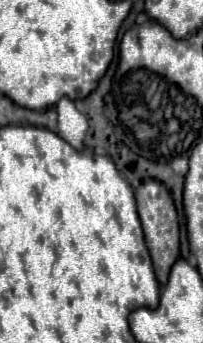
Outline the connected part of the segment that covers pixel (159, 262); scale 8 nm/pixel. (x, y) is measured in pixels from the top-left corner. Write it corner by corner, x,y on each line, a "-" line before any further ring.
148,179
146,183
142,183
136,189
136,201
138,201
138,215
142,221
142,229
144,229
144,237
146,237
146,247
152,255
152,263
154,263
154,271
156,271
156,279
160,281
162,287
166,287
168,277
170,277
170,269
172,265
178,261
180,257
180,241
178,241
178,215
176,215
176,207
174,201
168,193
168,189
164,187
164,183
156,181
156,179

